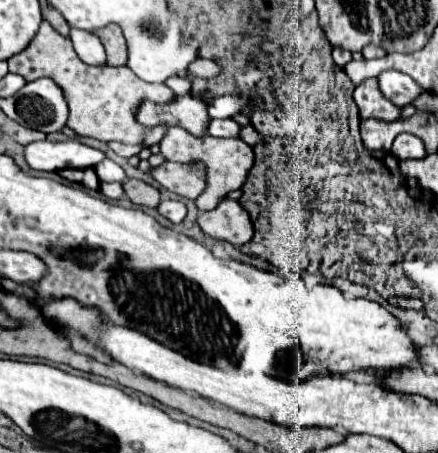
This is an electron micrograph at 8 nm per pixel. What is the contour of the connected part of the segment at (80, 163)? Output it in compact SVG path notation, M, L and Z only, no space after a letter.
M78 140L30 142L24 156L30 168L46 172L58 172L62 168L94 168L106 158L104 152L80 144Z

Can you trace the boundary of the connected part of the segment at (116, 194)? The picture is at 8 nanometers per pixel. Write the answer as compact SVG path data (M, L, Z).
M118 182L102 184L102 186L100 186L100 190L102 190L102 194L104 194L104 196L114 198L114 200L118 200L118 198L122 198L122 196L124 196L124 188L122 188L122 184L118 184Z

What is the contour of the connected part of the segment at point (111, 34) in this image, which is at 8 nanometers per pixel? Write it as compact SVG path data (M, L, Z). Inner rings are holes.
M110 24L106 26L106 30L98 30L94 34L102 40L110 66L126 64L126 40L116 24Z

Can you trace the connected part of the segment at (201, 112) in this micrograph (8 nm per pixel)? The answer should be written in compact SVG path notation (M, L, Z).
M176 96L170 104L142 102L136 118L146 126L180 126L194 136L206 136L206 126L210 122L208 104L198 96Z

